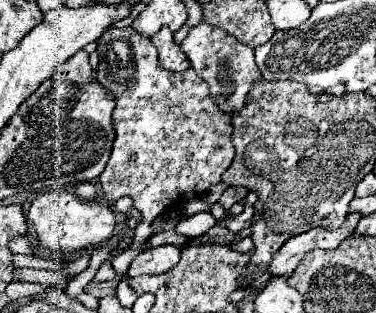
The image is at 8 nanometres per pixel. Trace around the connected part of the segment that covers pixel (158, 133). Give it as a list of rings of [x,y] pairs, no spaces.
[[[108,28],[98,44],[100,64],[96,70],[98,82],[114,94],[116,108],[114,108],[114,148],[110,154],[110,160],[100,174],[100,186],[104,192],[104,198],[114,200],[118,196],[130,196],[134,200],[136,210],[144,216],[141,223],[134,229],[133,240],[128,250],[120,252],[112,260],[112,268],[116,274],[124,274],[132,262],[142,250],[143,242],[152,235],[151,224],[156,216],[160,216],[174,204],[181,209],[194,198],[204,196],[210,186],[218,184],[222,180],[222,174],[228,170],[232,158],[234,158],[234,146],[232,146],[232,116],[224,116],[214,104],[214,100],[208,96],[208,84],[192,70],[184,72],[168,72],[162,70],[158,64],[158,54],[150,38],[136,34],[132,28]]]

